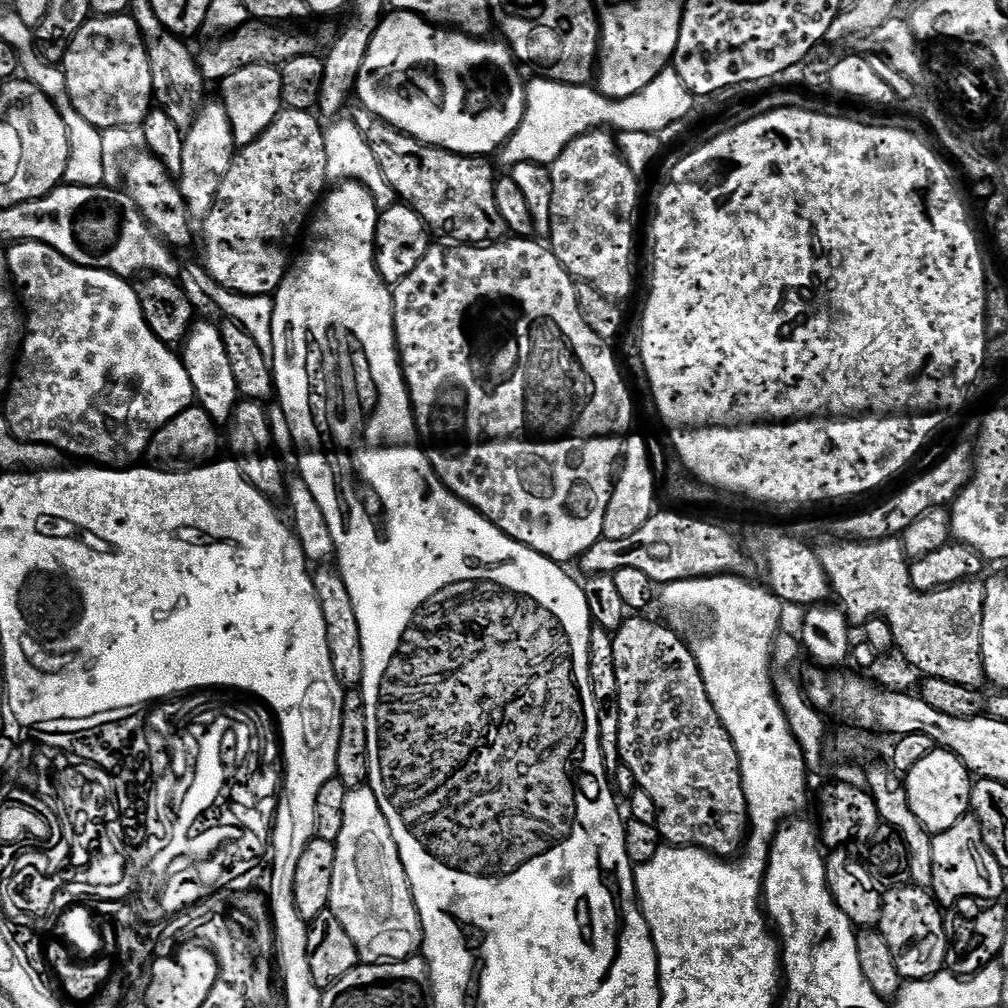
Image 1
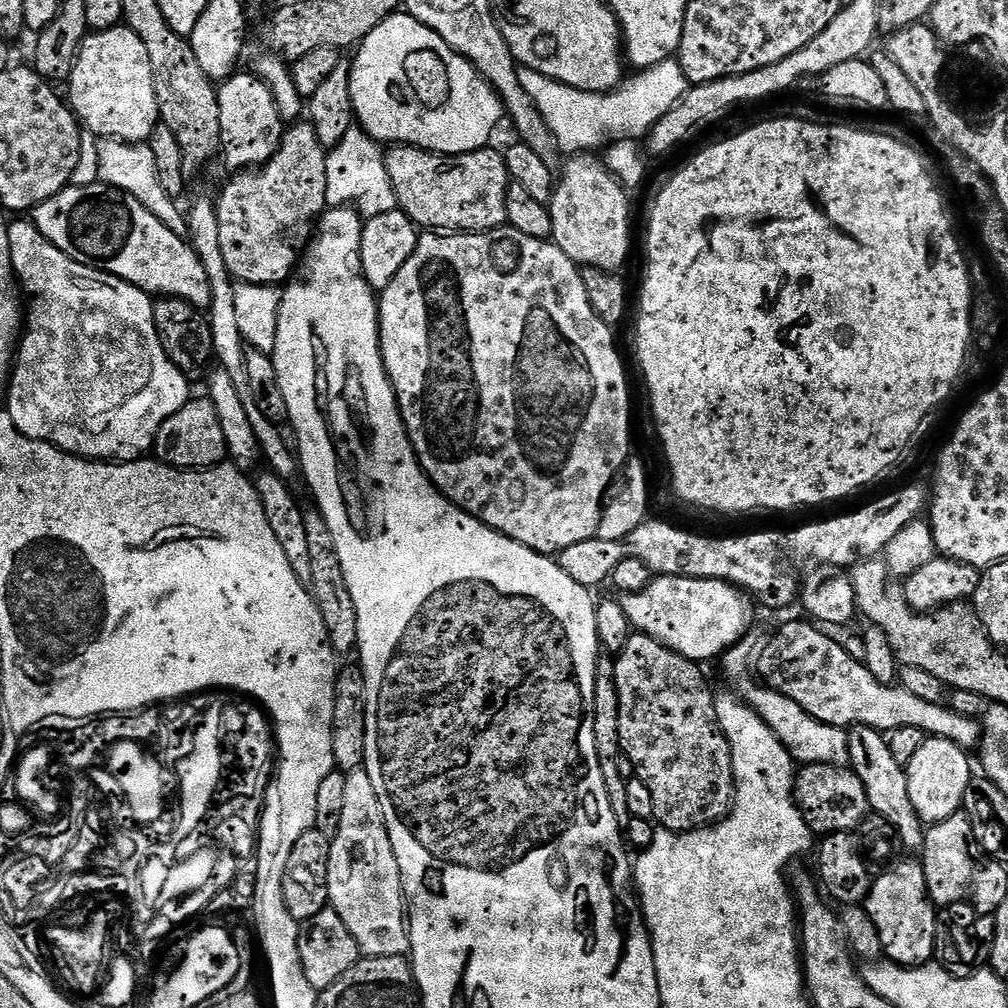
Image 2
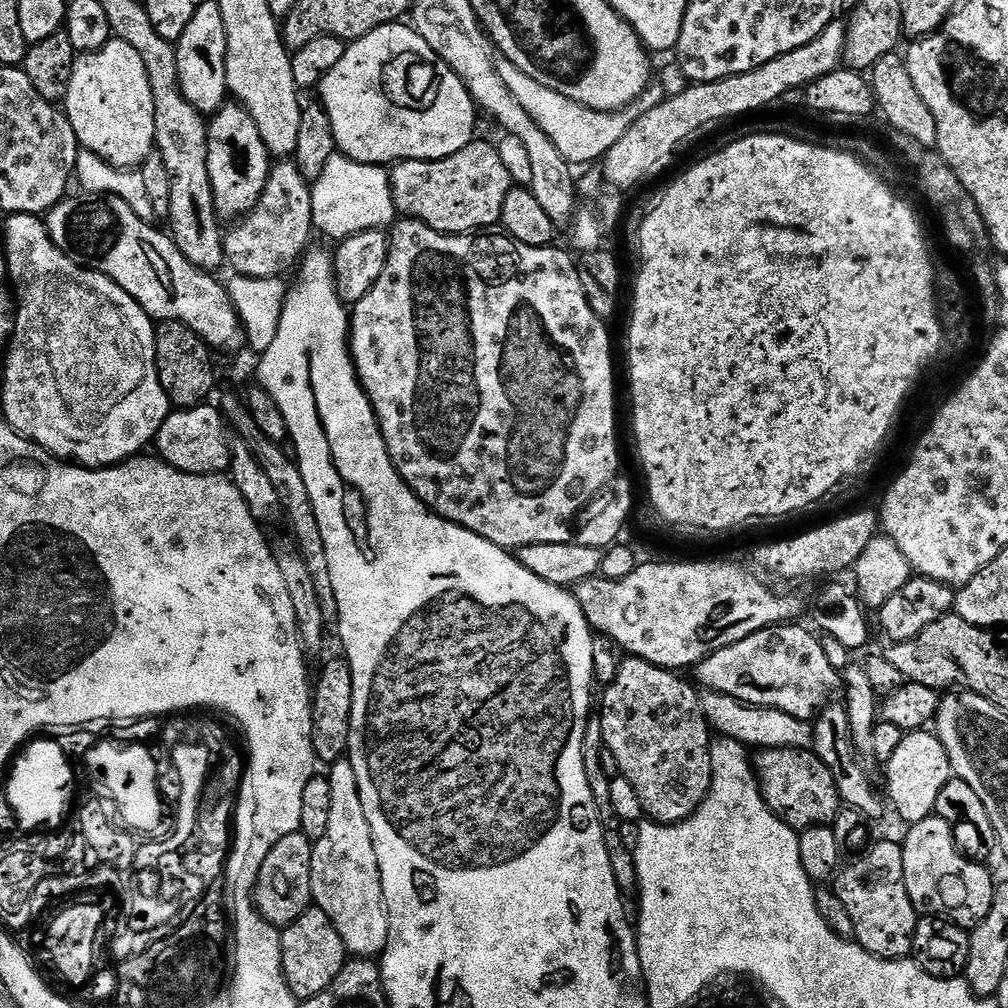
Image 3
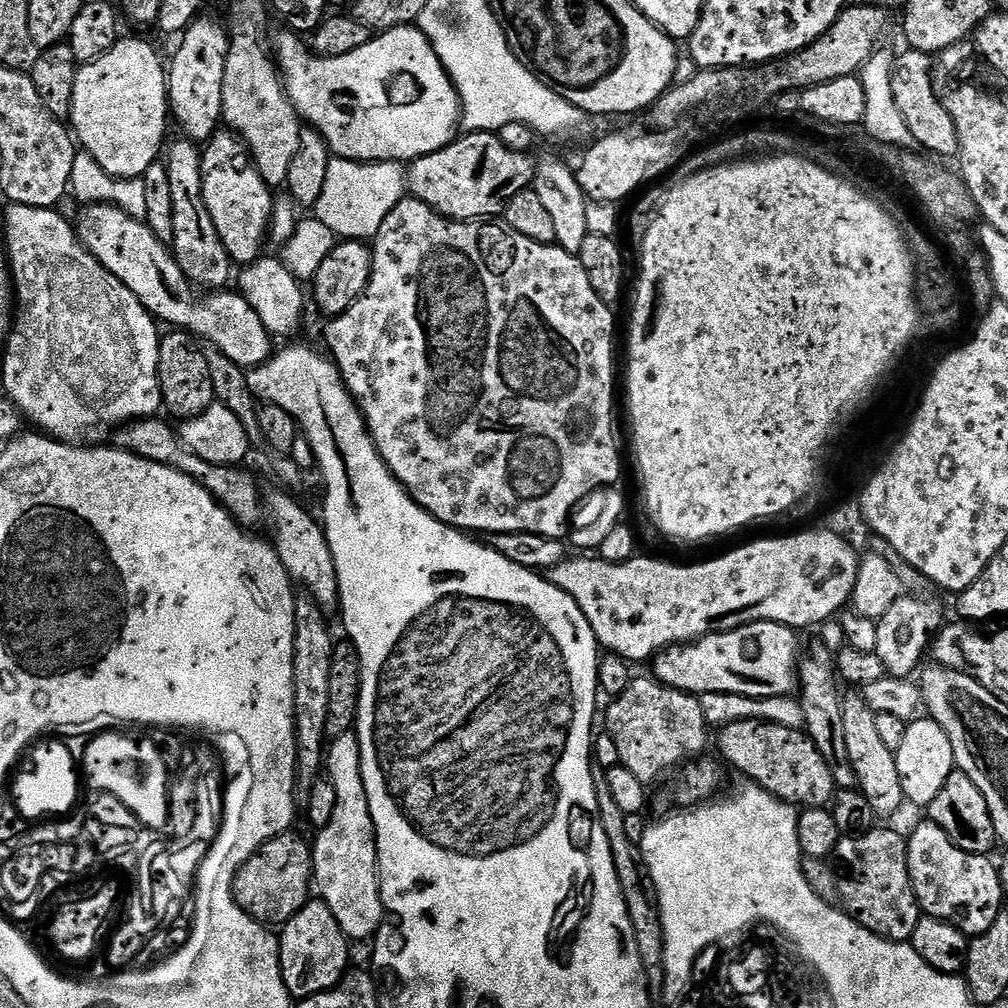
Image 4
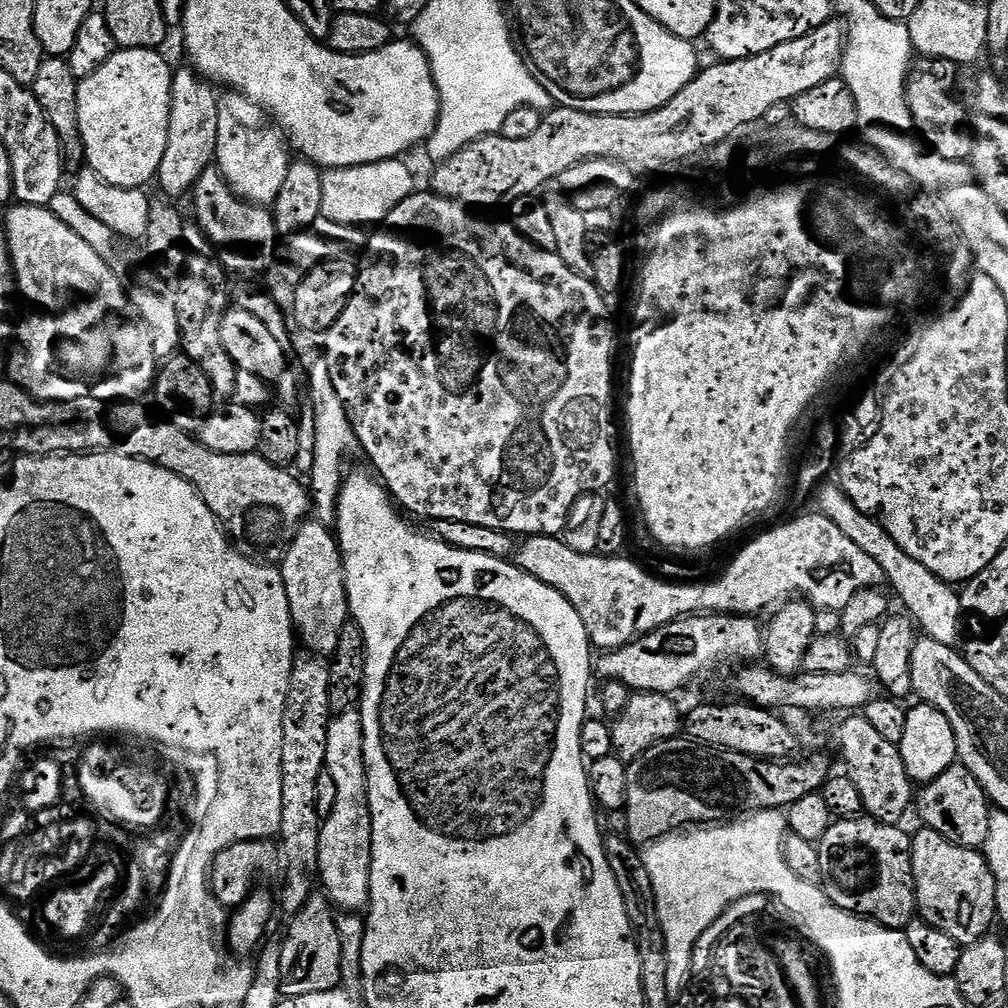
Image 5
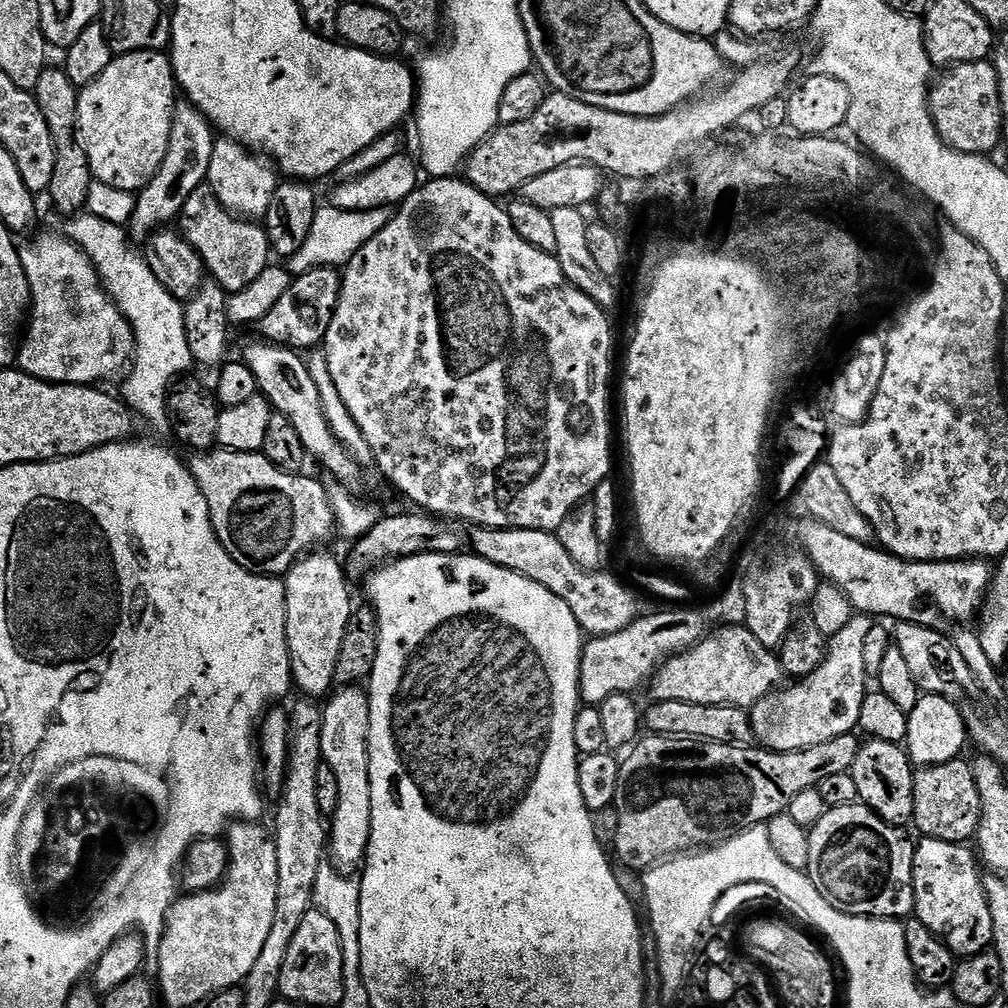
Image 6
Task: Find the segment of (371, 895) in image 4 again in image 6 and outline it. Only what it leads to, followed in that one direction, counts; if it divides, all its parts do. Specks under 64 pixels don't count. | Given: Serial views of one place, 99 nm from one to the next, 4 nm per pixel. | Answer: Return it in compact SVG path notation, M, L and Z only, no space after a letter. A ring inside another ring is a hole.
M344 686L331 693L322 711L323 763L334 772L338 786L336 810L330 816L330 860L342 873L352 874L363 865L370 828L370 702L360 686Z

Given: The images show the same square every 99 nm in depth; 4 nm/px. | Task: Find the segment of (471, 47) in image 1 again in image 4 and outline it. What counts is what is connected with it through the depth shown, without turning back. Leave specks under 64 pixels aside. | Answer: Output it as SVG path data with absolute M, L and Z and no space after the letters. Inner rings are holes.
M419 27L389 28L387 32L373 35L372 39L366 42L366 46L358 46L358 50L350 50L350 54L338 54L337 56L317 56L305 41L304 44L300 41L303 39L297 33L291 30L283 31L274 36L274 59L280 69L284 89L287 90L290 102L296 107L296 113L299 114L301 121L305 125L319 130L324 136L324 141L328 143L328 147L337 157L361 162L411 162L420 156L434 154L457 139L456 128L461 127L460 96L457 94L456 87L448 76L444 64L440 61L440 55L434 51L432 43L424 37L424 33Z

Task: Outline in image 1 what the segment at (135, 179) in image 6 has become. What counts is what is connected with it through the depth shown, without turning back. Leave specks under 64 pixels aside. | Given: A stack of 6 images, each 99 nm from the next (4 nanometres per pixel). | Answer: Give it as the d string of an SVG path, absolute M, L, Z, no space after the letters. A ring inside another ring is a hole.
M131 15L88 19L70 42L62 67L74 110L95 128L143 125L154 107L150 62L140 28Z

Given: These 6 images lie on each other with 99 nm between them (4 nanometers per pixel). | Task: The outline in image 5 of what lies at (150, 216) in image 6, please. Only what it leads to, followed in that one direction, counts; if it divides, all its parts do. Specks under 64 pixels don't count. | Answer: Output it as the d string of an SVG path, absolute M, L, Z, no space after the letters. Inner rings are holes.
M191 67L177 71L170 90L170 126L166 138L166 154L162 154L162 166L158 177L159 191L169 198L191 193L198 178L207 168L213 167L218 146L217 89Z

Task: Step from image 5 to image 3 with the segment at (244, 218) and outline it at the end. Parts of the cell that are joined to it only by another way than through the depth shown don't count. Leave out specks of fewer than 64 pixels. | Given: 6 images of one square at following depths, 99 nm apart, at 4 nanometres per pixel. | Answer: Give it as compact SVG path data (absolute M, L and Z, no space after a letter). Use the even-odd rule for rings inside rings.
M225 103L211 117L208 125L208 165L217 212L225 221L247 216L266 190L274 157L263 141L254 118L243 104Z

